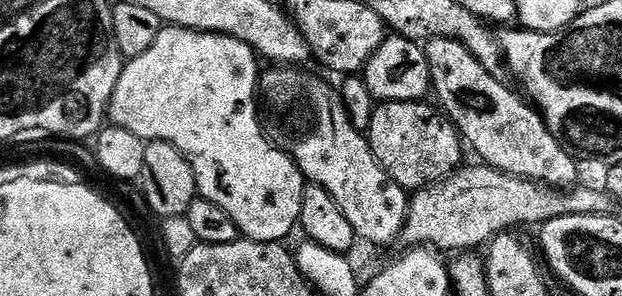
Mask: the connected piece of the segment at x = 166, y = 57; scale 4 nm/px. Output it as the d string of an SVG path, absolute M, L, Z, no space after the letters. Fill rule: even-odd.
M167 25L160 30L158 37L151 42L144 51L137 55L132 55L126 60L127 64L123 67L123 72L119 75L119 80L114 80L113 86L109 91L109 115L111 111L110 122L117 127L129 129L133 134L138 135L144 141L154 141L164 139L166 143L171 143L179 152L189 161L189 165L195 174L195 185L198 194L204 199L213 201L229 213L232 224L239 227L244 236L249 239L261 239L267 242L282 240L282 235L287 235L291 230L296 230L299 218L301 217L301 201L303 200L303 189L305 180L303 172L294 159L287 154L282 146L273 144L267 140L267 135L263 132L263 127L259 124L259 115L261 119L261 107L257 102L257 92L259 90L259 76L261 74L260 60L256 52L252 50L251 44L242 43L233 35L222 35L218 31L196 31L189 27L178 25Z

